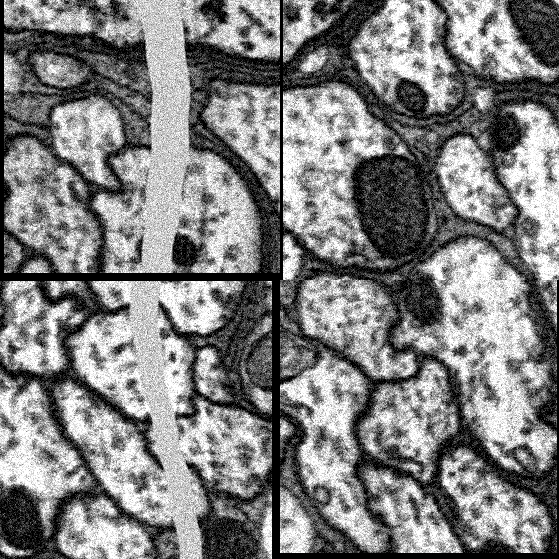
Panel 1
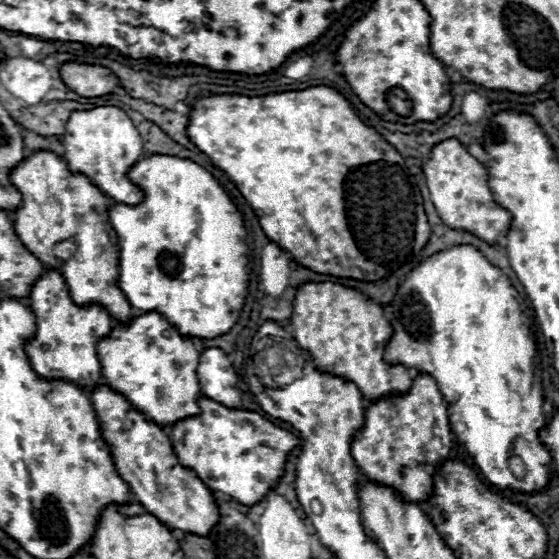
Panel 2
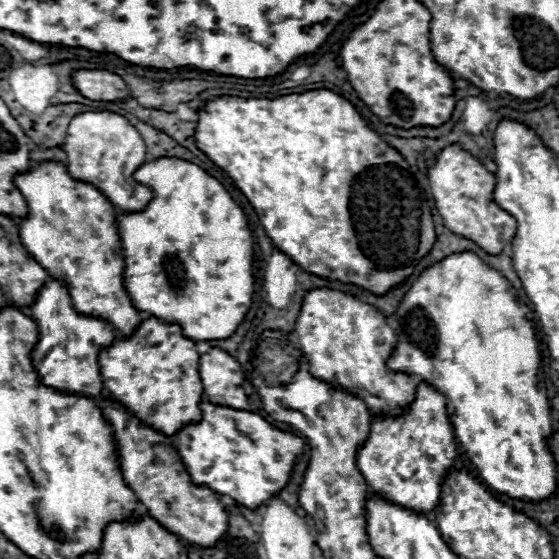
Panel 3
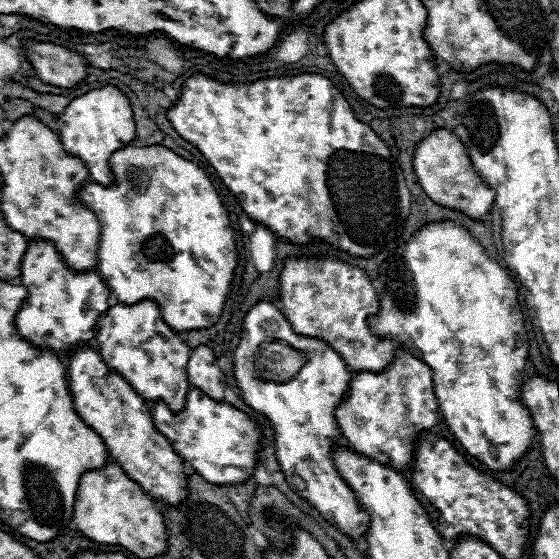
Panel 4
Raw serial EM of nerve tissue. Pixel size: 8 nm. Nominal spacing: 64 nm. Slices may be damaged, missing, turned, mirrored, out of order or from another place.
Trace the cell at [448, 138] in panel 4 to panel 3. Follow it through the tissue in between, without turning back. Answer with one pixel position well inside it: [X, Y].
[464, 190]

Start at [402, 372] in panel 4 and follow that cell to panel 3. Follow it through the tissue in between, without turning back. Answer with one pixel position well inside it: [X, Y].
[406, 458]

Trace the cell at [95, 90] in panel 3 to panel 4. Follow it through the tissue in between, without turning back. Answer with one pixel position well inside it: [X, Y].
[56, 65]

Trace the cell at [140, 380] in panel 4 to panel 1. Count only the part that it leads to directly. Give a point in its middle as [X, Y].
[131, 369]

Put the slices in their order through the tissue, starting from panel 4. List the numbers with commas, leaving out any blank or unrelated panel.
4, 1, 2, 3

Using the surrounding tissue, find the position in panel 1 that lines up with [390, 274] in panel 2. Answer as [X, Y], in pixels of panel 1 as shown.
[407, 272]

